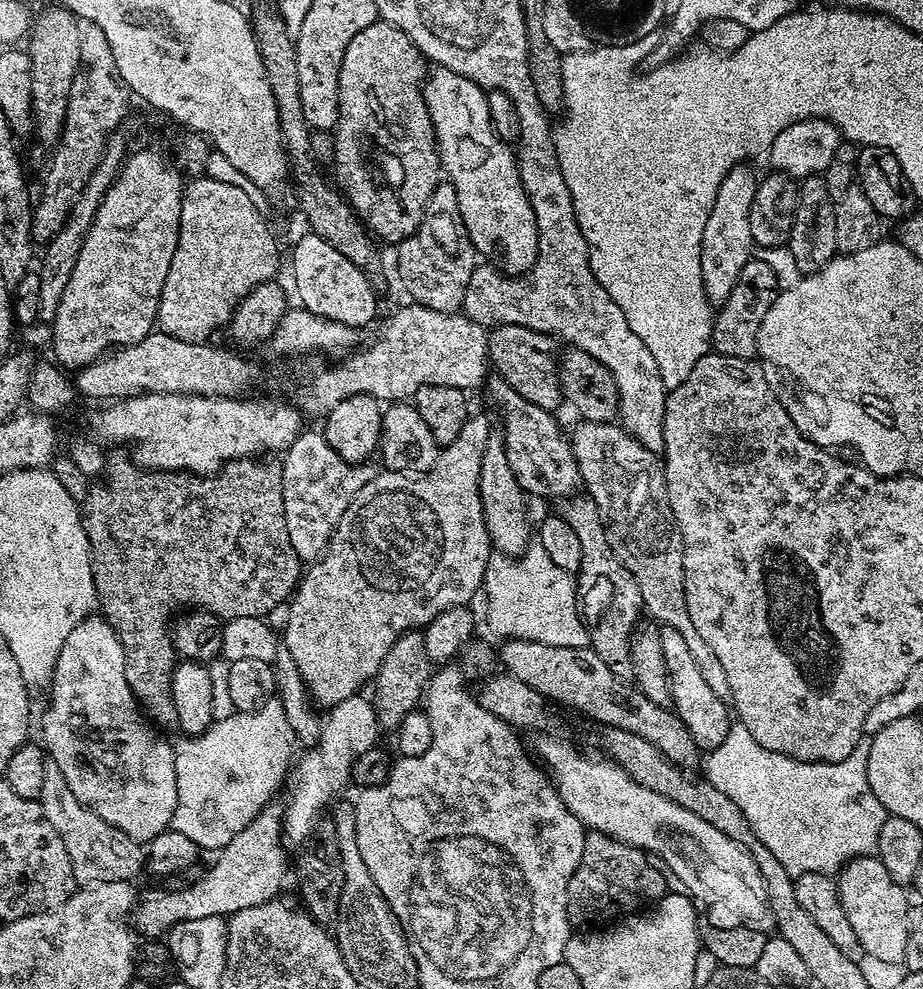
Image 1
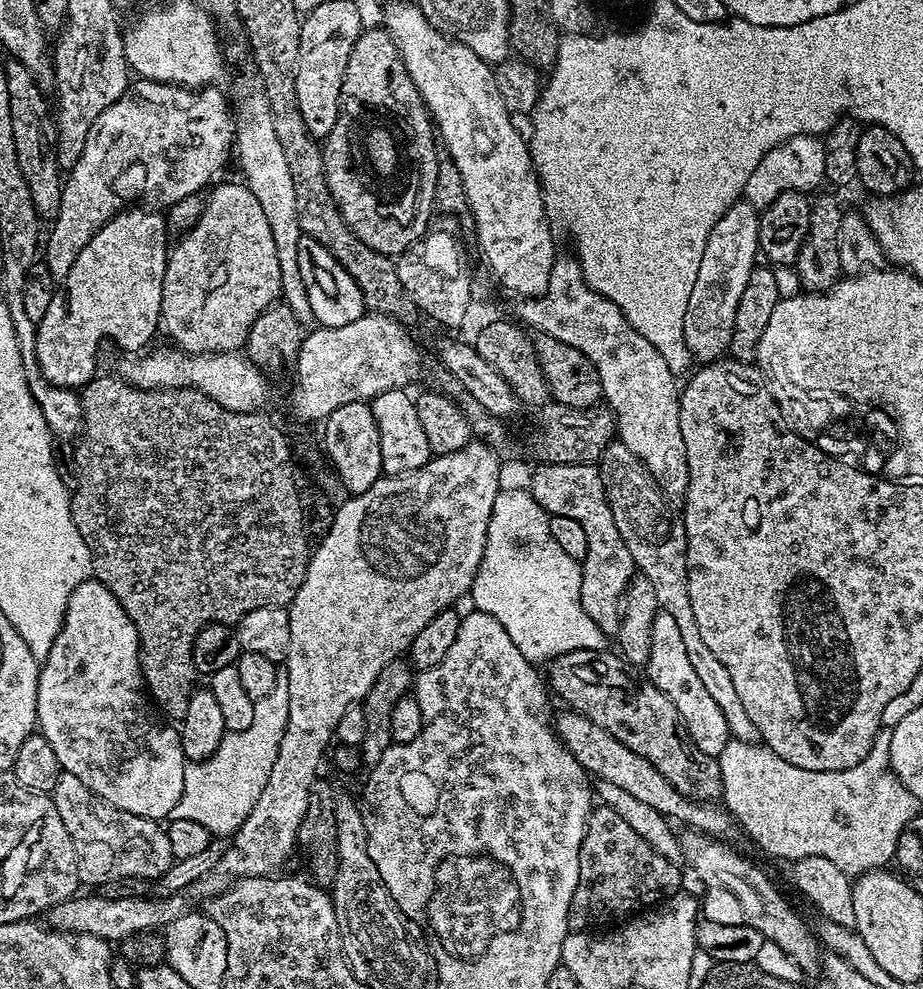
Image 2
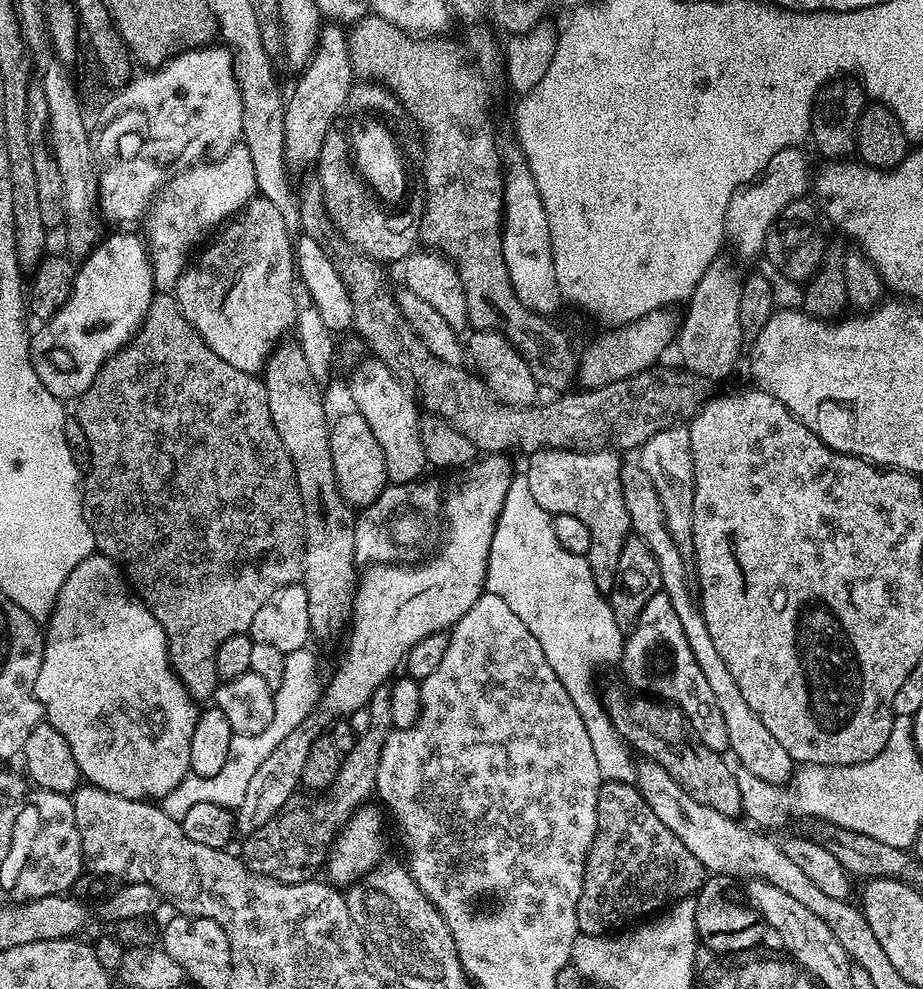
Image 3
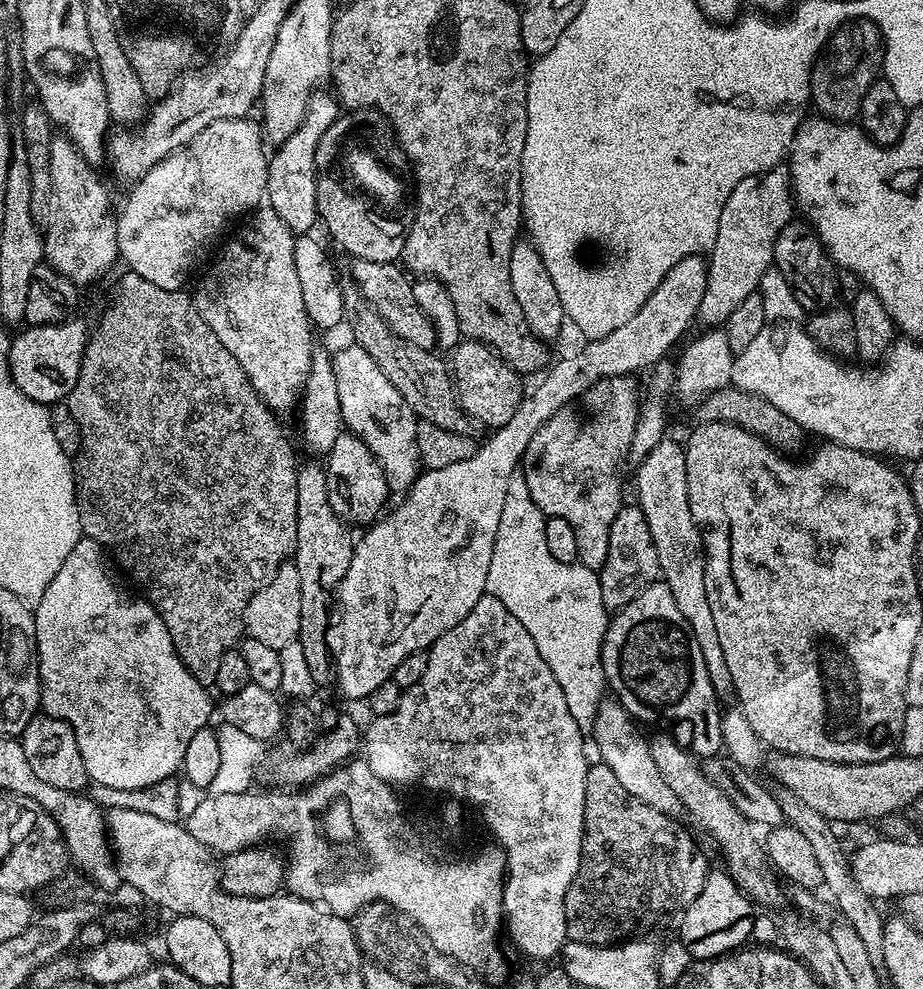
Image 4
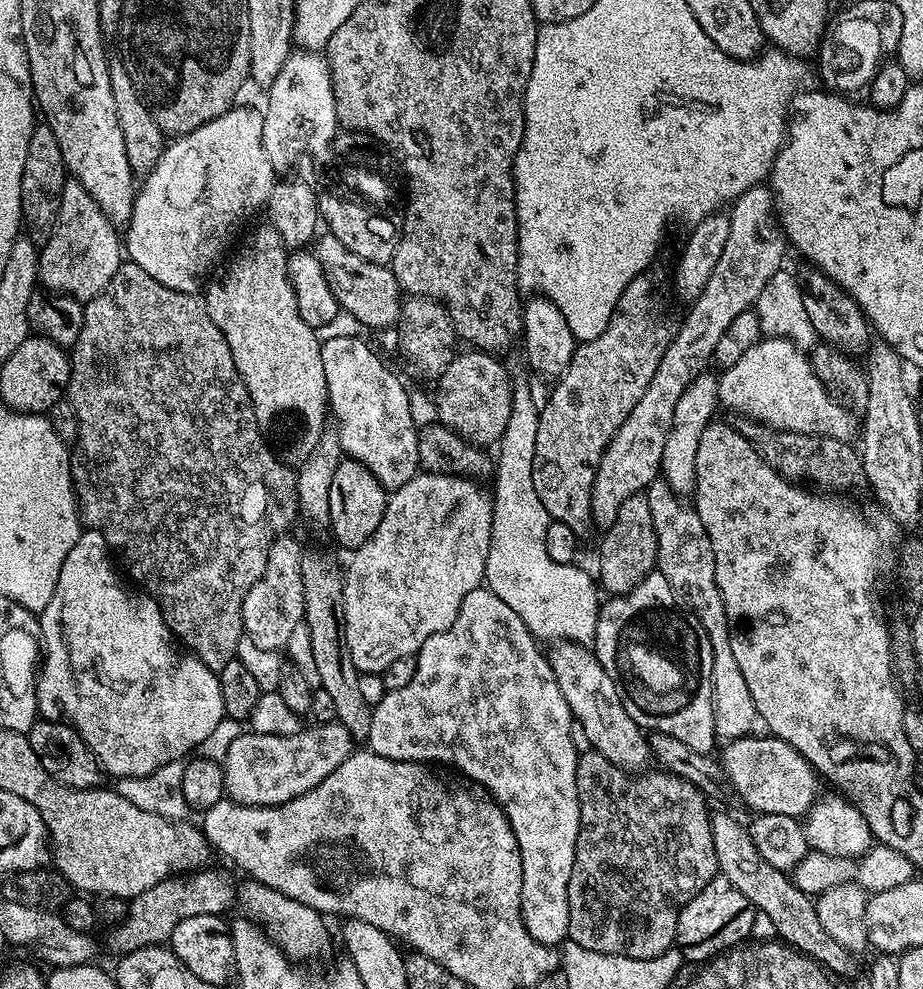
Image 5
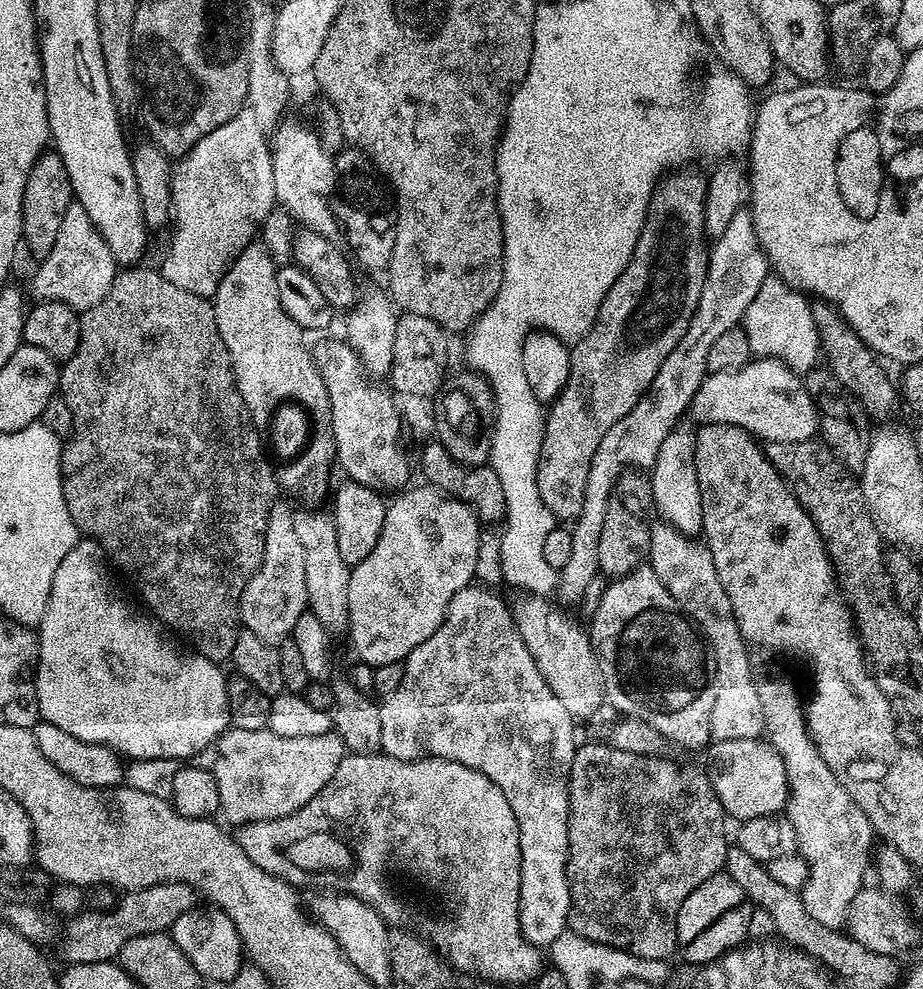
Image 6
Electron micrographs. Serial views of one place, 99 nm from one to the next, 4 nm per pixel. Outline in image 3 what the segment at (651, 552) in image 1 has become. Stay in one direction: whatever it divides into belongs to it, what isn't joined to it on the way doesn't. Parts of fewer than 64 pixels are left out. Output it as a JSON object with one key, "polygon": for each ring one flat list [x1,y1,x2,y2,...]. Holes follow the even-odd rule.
{"polygon":[[625,463,620,469,620,481,624,487,624,502,628,517,632,520,631,531,646,542,646,546,658,562,662,591,670,598,674,614,678,614,678,622,682,622,682,630,686,634,686,642,690,642,694,662,698,662,698,670,702,670,702,678,706,678,706,686,710,686,712,703,720,711,720,720,724,723,728,735,727,751,736,755,739,767,743,771,754,774,758,779,765,780,767,784,787,785,794,774,794,762,790,754,786,754,786,749,778,743,778,738,774,738,774,734,770,734,770,730,766,730,766,726,762,726,758,716,746,706,746,700,738,690,738,684,731,677,730,670,726,670,726,662,722,662,718,650,714,650,714,642,710,638,710,632,706,630,704,616,694,601,693,593,692,596,688,593,690,574,684,570,684,558,680,554,681,545,675,544,670,538,662,506,658,502,658,494,646,470,642,470,639,463]]}

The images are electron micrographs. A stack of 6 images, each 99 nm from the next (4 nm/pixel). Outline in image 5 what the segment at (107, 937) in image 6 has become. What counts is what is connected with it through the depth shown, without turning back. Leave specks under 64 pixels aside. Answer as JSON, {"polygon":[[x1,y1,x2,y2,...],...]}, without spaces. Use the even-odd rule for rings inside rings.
{"polygon":[[193,871,187,877,188,881,184,878,163,880,150,886,150,890,142,890,142,894,133,896,127,901,128,915,113,927,116,929,108,936,109,950,123,954,146,946,163,945,171,941,178,922,186,922,186,918,194,918,198,914,218,916,227,913,227,908,238,900,237,881,232,881,224,872,208,871]]}

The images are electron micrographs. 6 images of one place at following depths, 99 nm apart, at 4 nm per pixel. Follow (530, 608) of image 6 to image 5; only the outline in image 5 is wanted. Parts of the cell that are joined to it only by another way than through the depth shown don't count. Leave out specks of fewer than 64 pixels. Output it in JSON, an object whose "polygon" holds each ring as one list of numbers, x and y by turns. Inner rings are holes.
{"polygon":[[560,642,550,652,550,663,554,670,554,678,570,706,575,723,584,731,591,747,602,753,610,762,625,770,640,770,650,760,650,740,645,729,626,714,626,706,622,706,622,698,618,698,618,690,600,665,595,651,583,644]]}

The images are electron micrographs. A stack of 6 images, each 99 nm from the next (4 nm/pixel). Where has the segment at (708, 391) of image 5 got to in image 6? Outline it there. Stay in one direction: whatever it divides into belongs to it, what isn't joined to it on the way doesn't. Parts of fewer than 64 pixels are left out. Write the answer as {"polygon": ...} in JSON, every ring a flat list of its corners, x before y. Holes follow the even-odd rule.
{"polygon":[[681,419,679,424,666,434,658,458,650,469,652,481,652,502,657,513,665,521,676,527,682,534,699,537,704,530,702,520,702,490,698,486,698,466,696,465,697,425,691,419]]}

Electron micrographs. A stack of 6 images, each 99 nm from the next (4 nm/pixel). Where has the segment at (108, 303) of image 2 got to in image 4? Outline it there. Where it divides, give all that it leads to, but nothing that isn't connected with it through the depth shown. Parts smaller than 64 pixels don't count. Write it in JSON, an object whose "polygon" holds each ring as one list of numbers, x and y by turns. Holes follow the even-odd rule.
{"polygon":[[69,318,63,324,38,324,25,327,11,337,12,345,8,355,10,374,26,394,26,398,34,398,34,402,51,406,67,401,74,390,80,373,80,363,84,347,90,335,89,329,77,318]]}

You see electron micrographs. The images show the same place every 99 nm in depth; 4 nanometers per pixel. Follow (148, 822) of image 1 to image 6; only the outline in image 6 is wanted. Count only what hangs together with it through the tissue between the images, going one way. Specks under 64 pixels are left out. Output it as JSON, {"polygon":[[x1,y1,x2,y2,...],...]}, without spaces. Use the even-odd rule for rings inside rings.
{"polygon":[[91,538,77,539,76,544,62,558,58,565,58,574,54,574,54,582,50,590,48,605,44,611,44,616,38,625,38,663,36,665,36,701,40,711,39,719,44,720,57,732,70,734,75,740,81,740,87,744,104,744,107,748,112,748,119,752,121,757,129,761,144,759,178,759,183,762,191,761,200,754,206,746,216,744,222,735,230,728,228,719,228,699,226,690,228,680,219,663,211,661,210,658,201,656,195,650,183,652,180,648,175,648,170,641,164,637,165,629,151,615,143,616,136,608,131,608,120,596,112,593,112,588,108,585,106,577,100,573,100,563,105,563,106,553,95,540]]}

